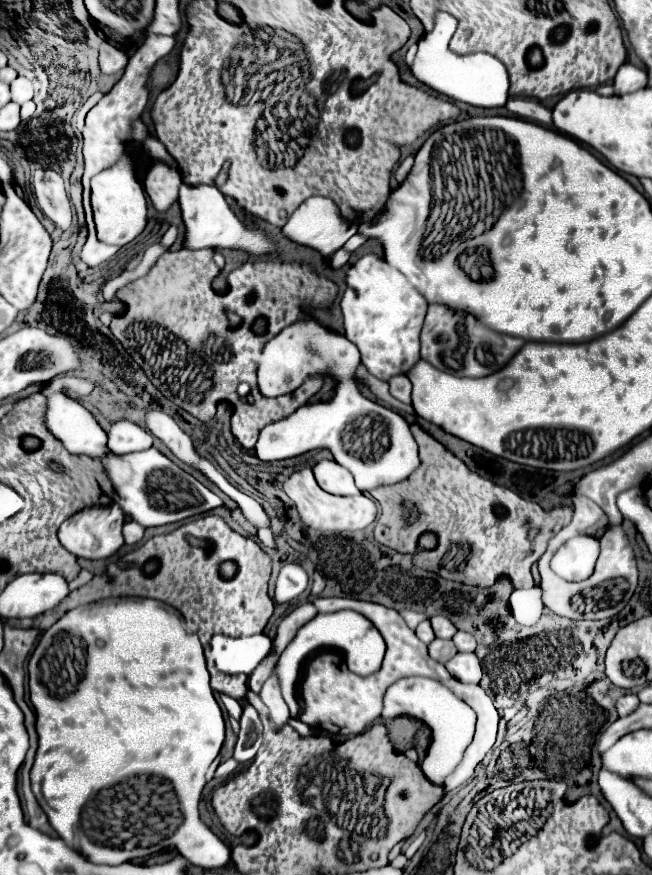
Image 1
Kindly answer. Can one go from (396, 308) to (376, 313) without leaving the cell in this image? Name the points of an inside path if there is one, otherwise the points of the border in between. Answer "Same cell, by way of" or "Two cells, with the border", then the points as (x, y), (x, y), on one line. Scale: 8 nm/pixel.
Same cell, by way of (385, 308)

